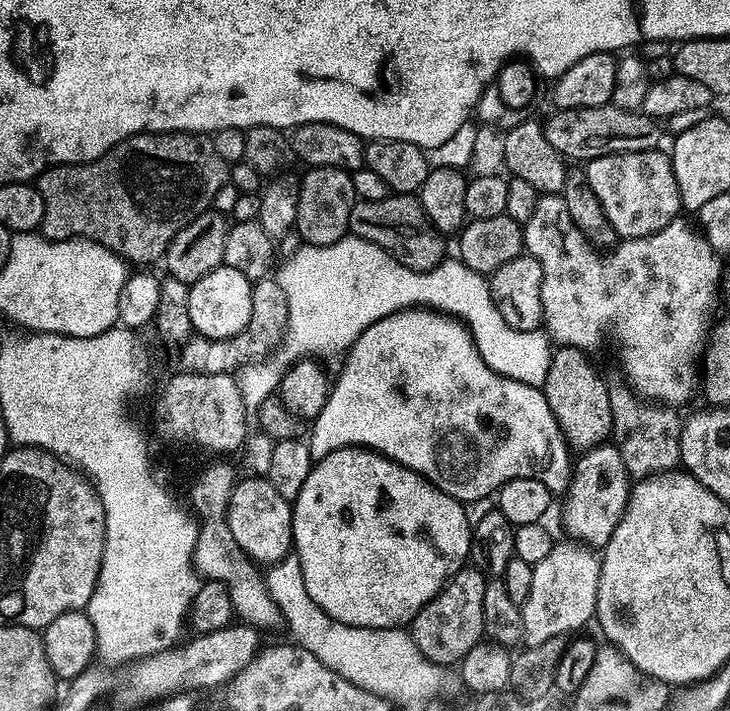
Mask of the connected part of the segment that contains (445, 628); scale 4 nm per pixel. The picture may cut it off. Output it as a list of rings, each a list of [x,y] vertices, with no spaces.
[[[465,566],[445,580],[434,596],[420,606],[413,615],[410,635],[418,650],[431,664],[459,665],[474,646],[485,639],[483,628],[483,592],[486,578],[476,568]]]

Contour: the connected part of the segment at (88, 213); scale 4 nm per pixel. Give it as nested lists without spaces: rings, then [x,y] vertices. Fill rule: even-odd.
[[[140,132],[137,136],[126,138],[118,146],[114,146],[102,158],[88,160],[85,164],[53,164],[36,177],[34,183],[40,189],[44,213],[38,232],[47,240],[93,240],[106,246],[115,256],[132,266],[152,266],[156,259],[167,253],[170,242],[194,218],[209,211],[214,202],[214,196],[224,184],[229,183],[230,166],[222,158],[218,158],[218,150],[214,150],[214,142],[207,135],[198,132]]]

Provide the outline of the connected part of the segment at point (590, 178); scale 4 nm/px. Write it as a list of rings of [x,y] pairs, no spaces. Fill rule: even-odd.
[[[651,148],[641,152],[619,152],[587,161],[586,168],[588,168],[586,182],[590,190],[594,190],[594,198],[598,198],[598,202],[602,204],[608,224],[614,226],[617,237],[634,240],[649,236],[662,230],[662,226],[666,226],[681,215],[678,182],[674,178],[672,158],[667,151]]]

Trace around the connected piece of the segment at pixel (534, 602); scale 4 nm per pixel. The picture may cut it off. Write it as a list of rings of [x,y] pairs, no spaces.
[[[581,542],[553,543],[550,554],[534,565],[534,582],[530,585],[530,598],[521,607],[523,643],[529,648],[547,639],[564,638],[576,634],[587,620],[596,615],[600,556]]]

